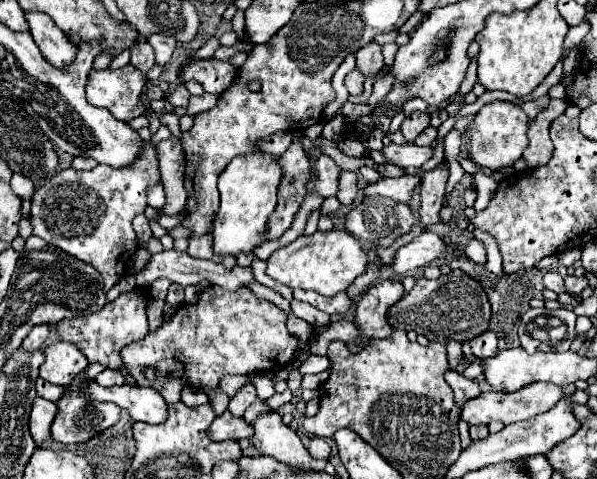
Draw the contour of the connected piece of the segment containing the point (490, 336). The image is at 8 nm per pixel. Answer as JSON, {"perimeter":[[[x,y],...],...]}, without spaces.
{"perimeter":[[[487,330],[481,336],[471,340],[471,352],[477,358],[491,358],[497,354],[497,350],[499,350],[497,348],[497,336],[491,330]]]}

